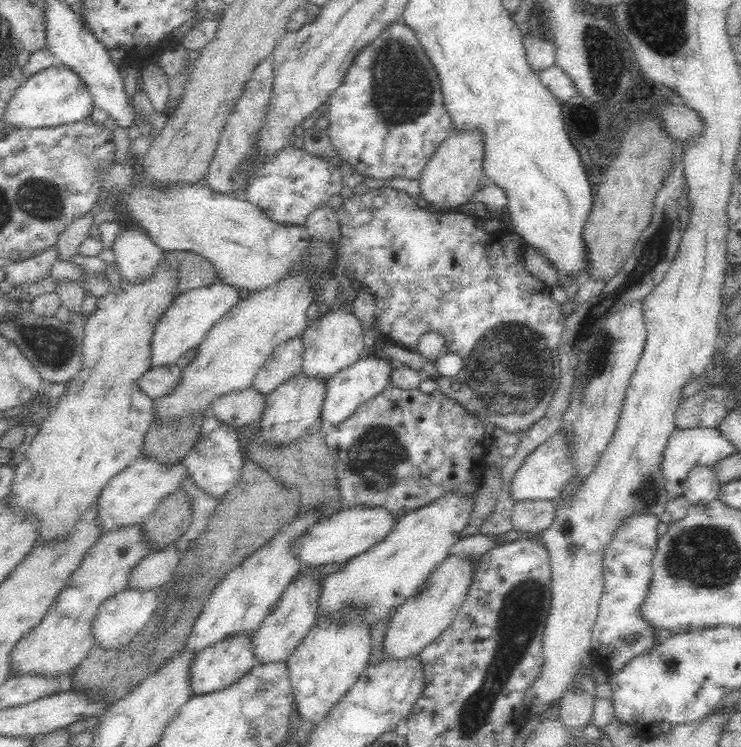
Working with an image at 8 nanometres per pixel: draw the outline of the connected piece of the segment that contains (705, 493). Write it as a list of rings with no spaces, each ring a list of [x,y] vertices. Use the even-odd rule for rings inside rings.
[[[696,468],[687,478],[684,500],[692,505],[704,505],[718,497],[721,483],[710,468]]]

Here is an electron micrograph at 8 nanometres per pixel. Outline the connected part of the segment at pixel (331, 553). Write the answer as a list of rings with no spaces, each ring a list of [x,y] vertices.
[[[350,506],[340,508],[331,513],[331,516],[322,518],[306,536],[295,544],[295,552],[305,564],[317,566],[318,564],[342,563],[366,552],[373,546],[380,544],[392,534],[398,524],[398,514],[387,506]]]

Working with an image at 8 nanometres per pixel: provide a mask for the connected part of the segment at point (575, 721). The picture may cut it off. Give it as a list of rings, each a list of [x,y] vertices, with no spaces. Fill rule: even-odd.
[[[582,689],[568,691],[560,700],[559,712],[561,724],[568,727],[584,727],[590,720],[594,708],[594,700]]]

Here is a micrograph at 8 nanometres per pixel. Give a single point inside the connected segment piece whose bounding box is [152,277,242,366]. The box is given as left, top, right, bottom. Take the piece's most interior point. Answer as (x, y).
(185, 324)

